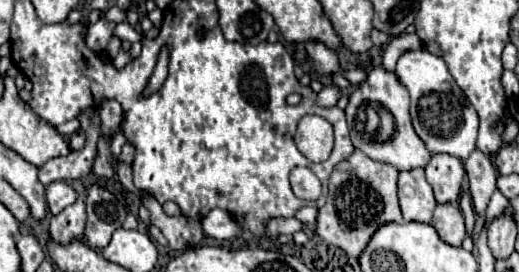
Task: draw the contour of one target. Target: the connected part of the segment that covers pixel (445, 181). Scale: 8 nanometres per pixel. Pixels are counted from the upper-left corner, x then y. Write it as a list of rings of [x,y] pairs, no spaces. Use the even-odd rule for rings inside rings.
[[[433,154],[429,164],[425,166],[425,176],[427,176],[427,182],[433,186],[437,202],[443,204],[443,202],[457,202],[459,200],[461,182],[465,178],[465,168],[459,158],[451,158],[451,154]]]

